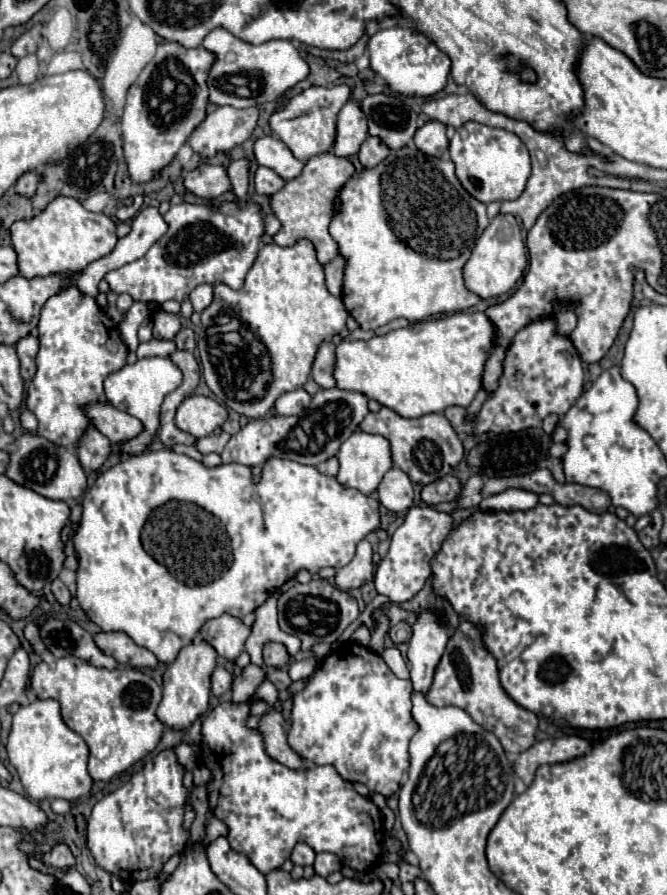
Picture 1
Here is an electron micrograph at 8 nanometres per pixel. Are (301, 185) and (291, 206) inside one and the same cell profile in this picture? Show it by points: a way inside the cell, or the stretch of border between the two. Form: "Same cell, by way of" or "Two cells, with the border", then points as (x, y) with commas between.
Same cell, by way of (301, 196)

